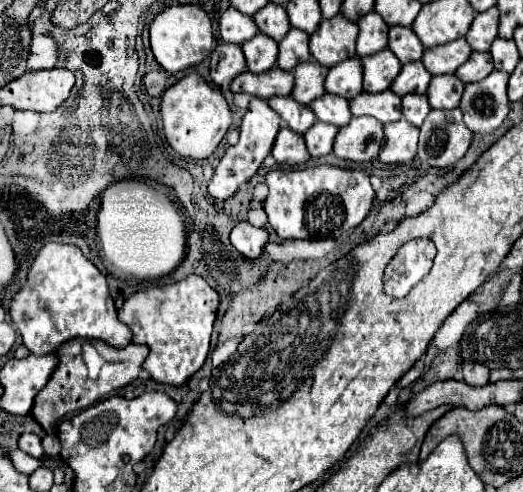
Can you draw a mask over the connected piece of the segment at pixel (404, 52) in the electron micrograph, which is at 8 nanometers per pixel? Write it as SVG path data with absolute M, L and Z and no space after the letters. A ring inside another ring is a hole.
M399 25L389 29L389 49L397 55L401 63L419 61L425 51L415 31L411 27L399 27Z

